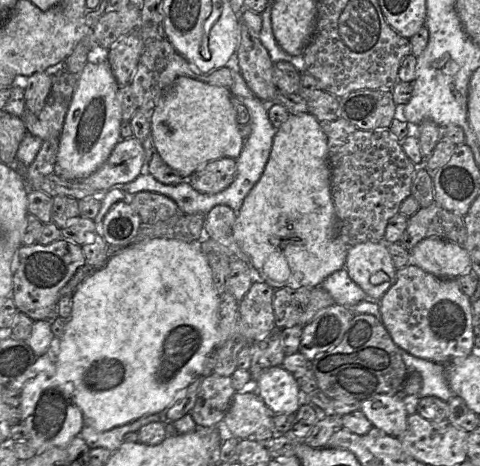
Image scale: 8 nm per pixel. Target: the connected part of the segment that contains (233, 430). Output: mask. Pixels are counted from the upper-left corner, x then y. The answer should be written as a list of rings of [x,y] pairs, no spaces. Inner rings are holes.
[[[236,392],[222,421],[226,436],[250,439],[260,429],[276,432],[273,416],[256,392]]]

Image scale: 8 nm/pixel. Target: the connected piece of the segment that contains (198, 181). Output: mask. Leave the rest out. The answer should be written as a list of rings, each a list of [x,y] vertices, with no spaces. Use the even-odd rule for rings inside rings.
[[[223,157],[204,164],[187,181],[201,193],[216,194],[233,182],[235,173],[236,160]]]

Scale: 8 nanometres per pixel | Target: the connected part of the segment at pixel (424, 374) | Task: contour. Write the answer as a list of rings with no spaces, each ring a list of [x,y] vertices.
[[[404,350],[401,355],[408,373],[417,372],[422,378],[419,398],[435,396],[448,402],[454,396],[446,379],[445,365],[412,356]]]

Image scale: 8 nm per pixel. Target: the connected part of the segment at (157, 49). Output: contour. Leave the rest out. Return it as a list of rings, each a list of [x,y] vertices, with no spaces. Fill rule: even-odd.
[[[167,38],[144,43],[145,47],[130,83],[138,108],[153,111],[153,108],[155,108],[164,91],[180,76],[187,76],[211,85],[223,86],[228,89],[230,89],[233,84],[232,70],[228,66],[224,66],[209,74],[202,74],[174,49]]]

